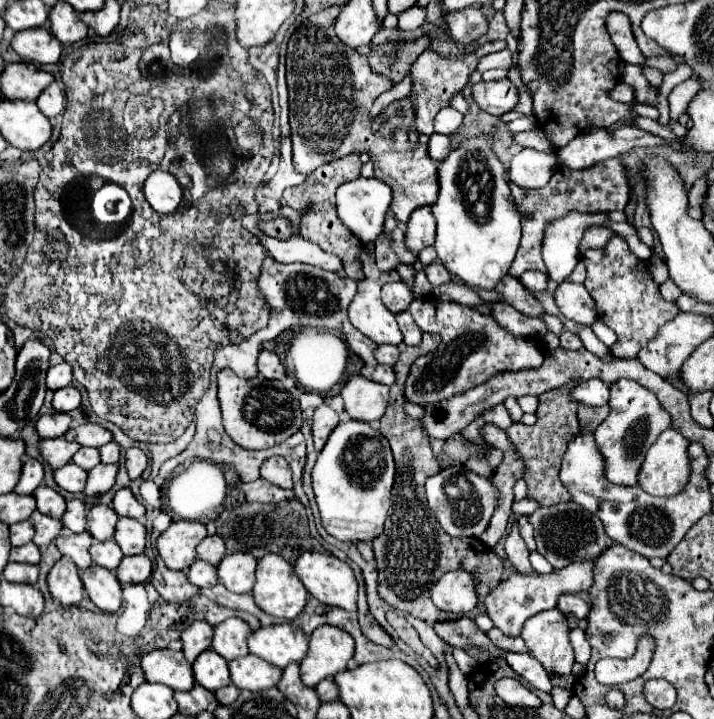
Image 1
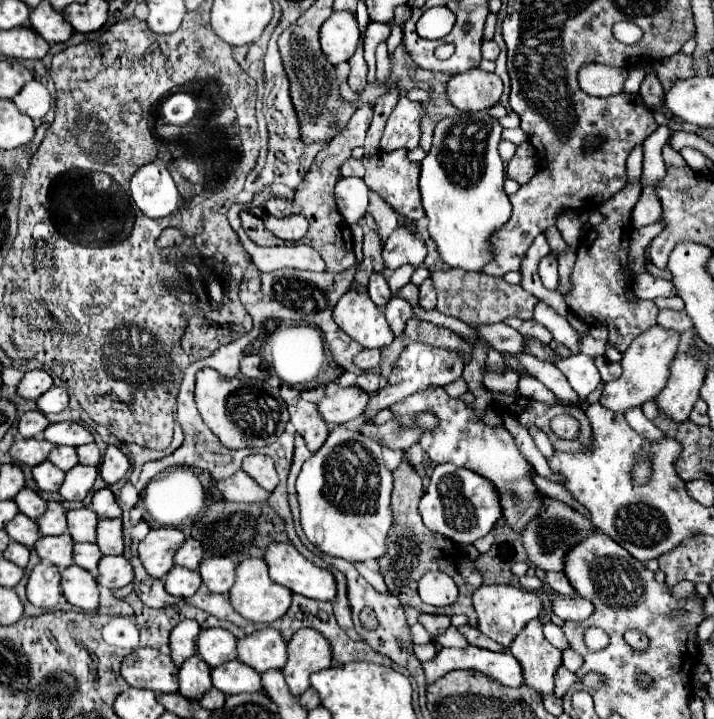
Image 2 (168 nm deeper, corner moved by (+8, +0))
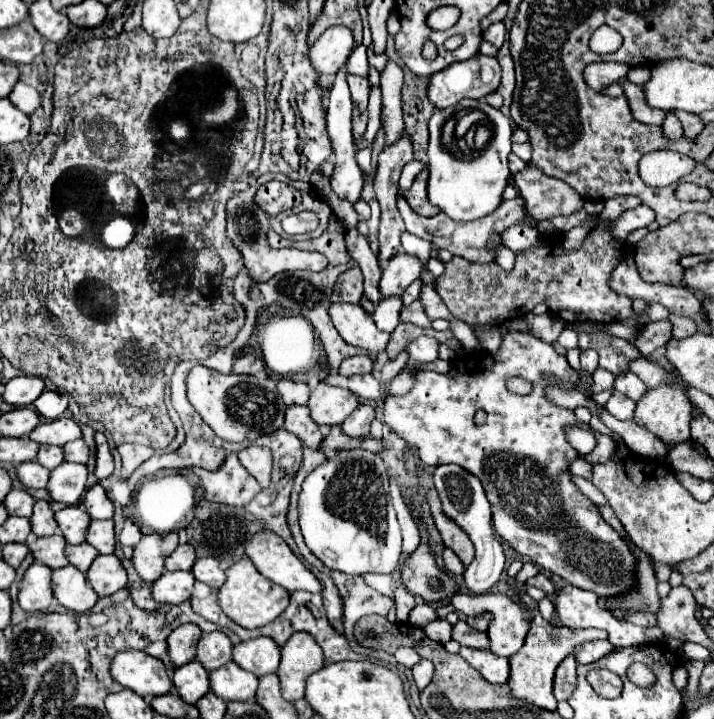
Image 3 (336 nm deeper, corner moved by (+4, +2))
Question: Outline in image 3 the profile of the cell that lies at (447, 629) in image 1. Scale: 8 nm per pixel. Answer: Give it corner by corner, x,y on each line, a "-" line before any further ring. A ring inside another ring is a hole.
418,604
410,612
410,624
412,626
420,626
420,628
424,628
428,622
432,622
436,618
438,618
436,610
432,606
428,606
428,604

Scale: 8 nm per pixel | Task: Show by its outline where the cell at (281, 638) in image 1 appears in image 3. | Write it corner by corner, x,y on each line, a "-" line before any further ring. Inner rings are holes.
258,636
234,646
232,660
242,666
244,670
254,672
256,676
272,674
278,670
280,664
280,648
272,638

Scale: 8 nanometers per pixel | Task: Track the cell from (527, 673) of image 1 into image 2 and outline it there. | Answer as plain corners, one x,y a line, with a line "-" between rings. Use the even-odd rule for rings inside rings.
476,646
442,648
436,658
422,664
426,684
436,682
452,670
478,670
502,686
520,686
522,672
518,660
510,652
492,652

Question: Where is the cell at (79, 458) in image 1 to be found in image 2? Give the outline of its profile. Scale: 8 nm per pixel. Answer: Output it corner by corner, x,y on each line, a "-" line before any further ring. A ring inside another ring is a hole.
56,446
56,448
48,454
48,460
50,460
54,466
58,466
60,470
64,470
64,472
66,472
68,468
72,468
72,466
78,464
74,448
68,448
68,446

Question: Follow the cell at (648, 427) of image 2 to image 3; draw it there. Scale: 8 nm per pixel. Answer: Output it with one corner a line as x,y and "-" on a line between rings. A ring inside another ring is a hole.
614,392
614,396
608,400
606,404
608,412
614,414
618,420
634,420
634,410
636,410
636,402
632,402
632,398
626,398
620,392

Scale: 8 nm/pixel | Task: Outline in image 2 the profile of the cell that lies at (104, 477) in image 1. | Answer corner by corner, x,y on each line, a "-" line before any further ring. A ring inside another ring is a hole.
78,464
78,466
70,468
64,476
64,482
62,482
58,494
68,502
72,502
72,500
82,502
86,498
86,494
92,490
96,474
98,474
96,466

